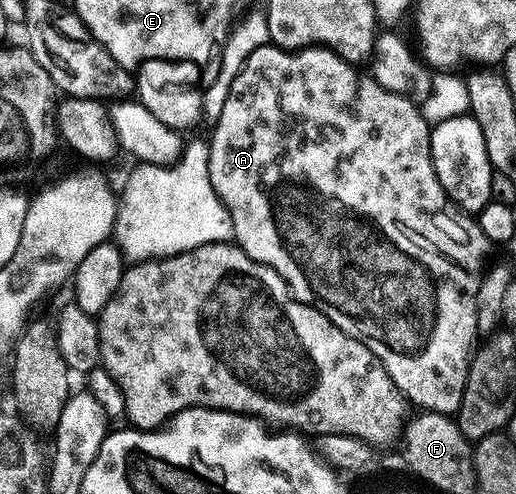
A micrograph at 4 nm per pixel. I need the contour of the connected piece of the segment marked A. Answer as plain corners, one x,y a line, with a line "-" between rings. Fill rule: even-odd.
270,43
251,51
235,75
231,91
227,91
223,111
219,111
215,119
214,125
217,126
213,129
213,138
209,137
207,141
211,187
231,215
233,241
246,255
274,269
296,300
305,305
316,305
319,312
327,315
327,319
339,327
339,331
363,342
383,363
406,402
413,404
414,401
418,405
416,408
421,411
453,415
461,406
471,358
479,341
477,296
486,268
485,252
491,249
491,243
487,235
483,235
476,220
453,204
443,191
431,159
431,125
425,122
424,115
417,110
420,108
403,95
395,95
379,87
372,75
365,75
357,85
357,73
353,69
356,68
350,62
324,47
290,51

